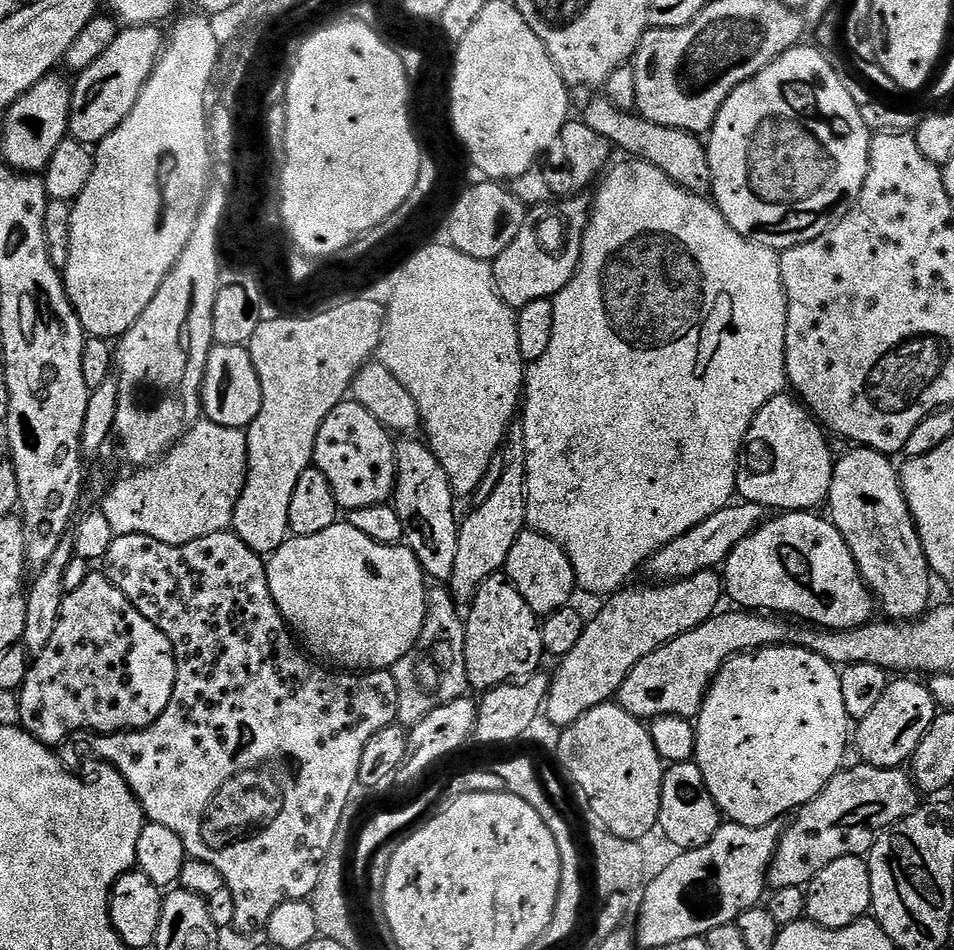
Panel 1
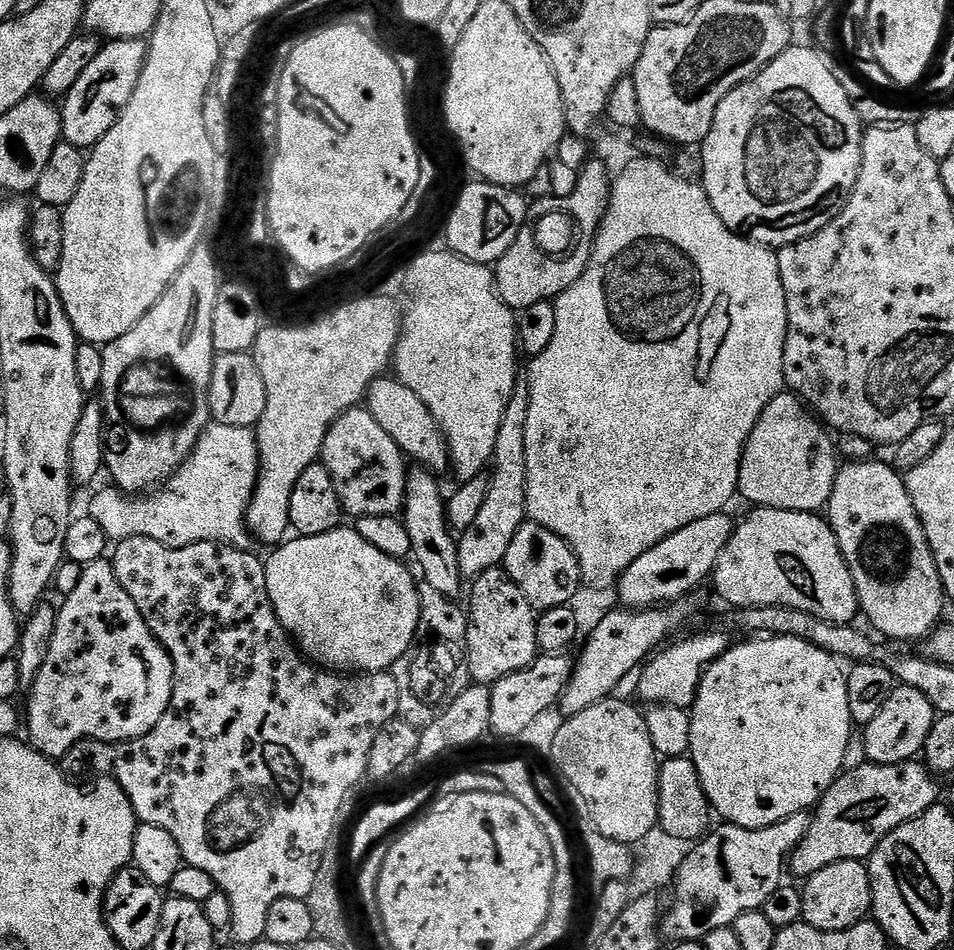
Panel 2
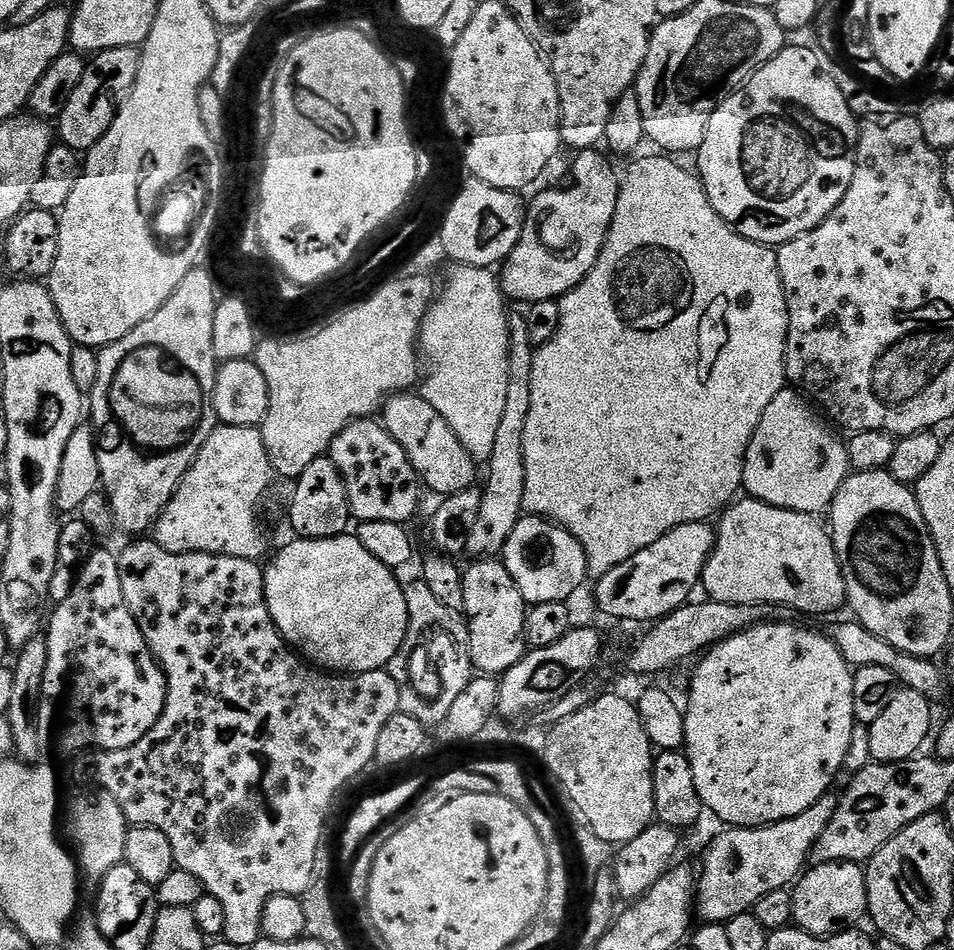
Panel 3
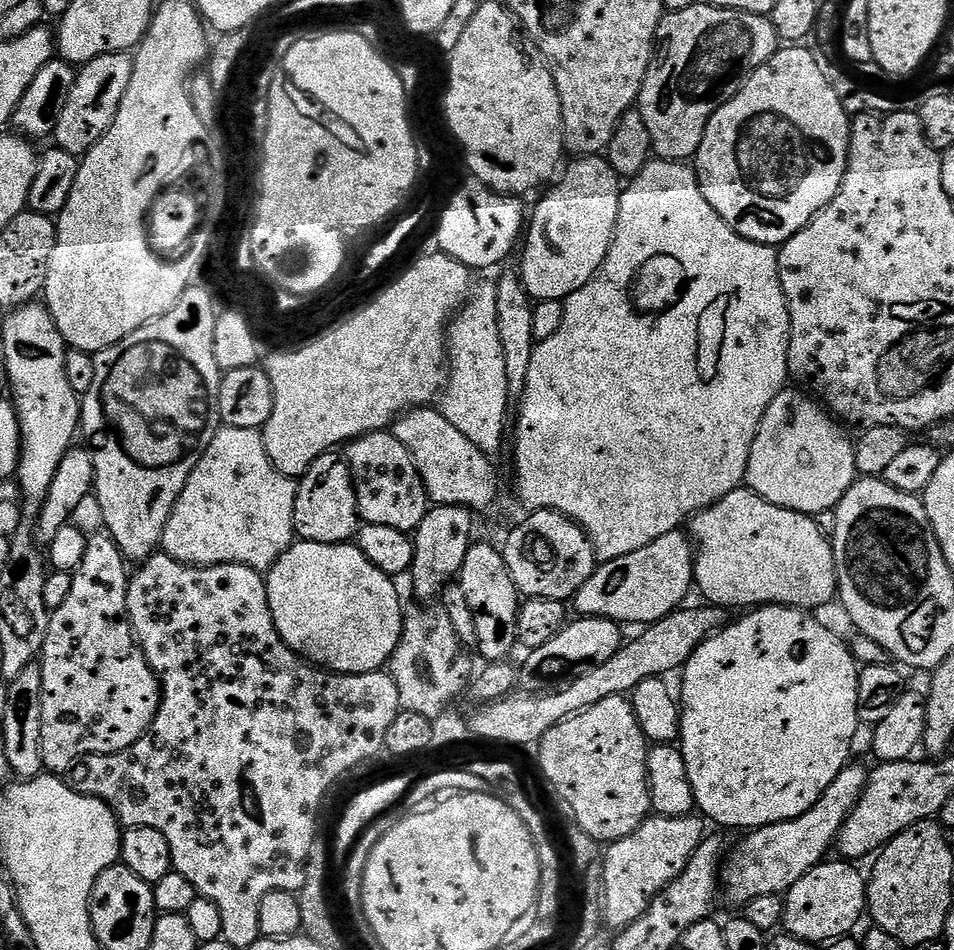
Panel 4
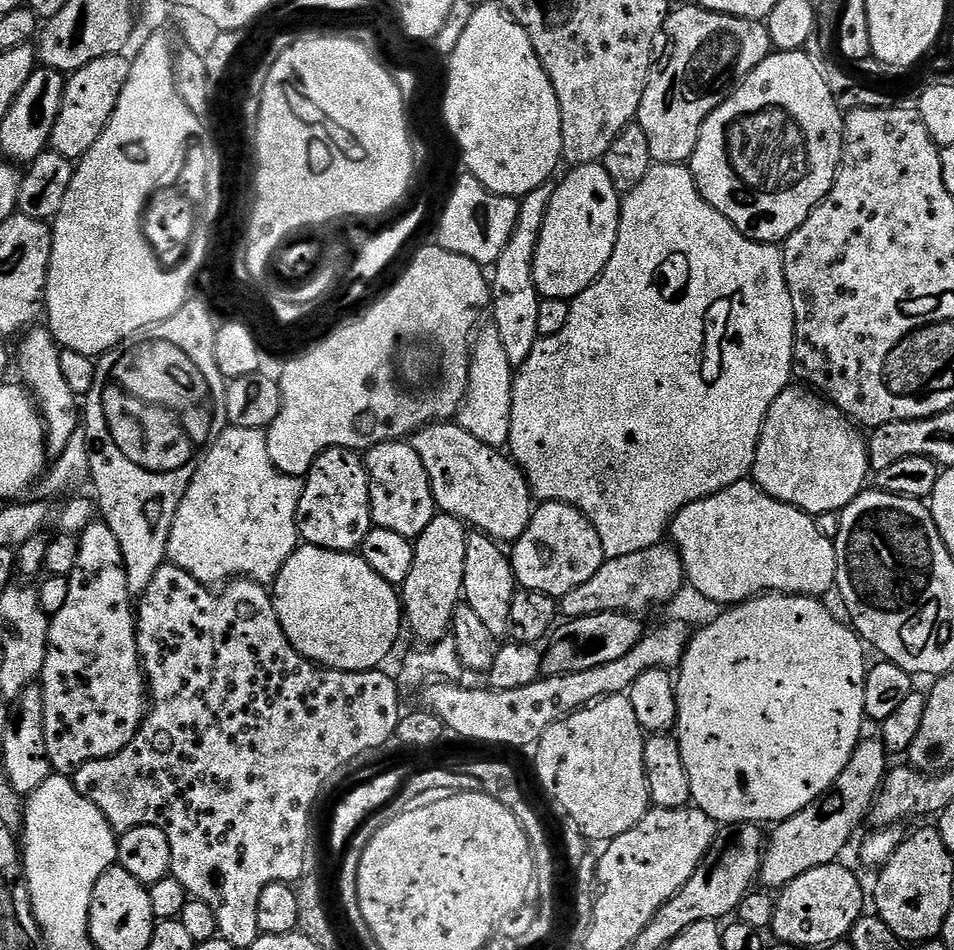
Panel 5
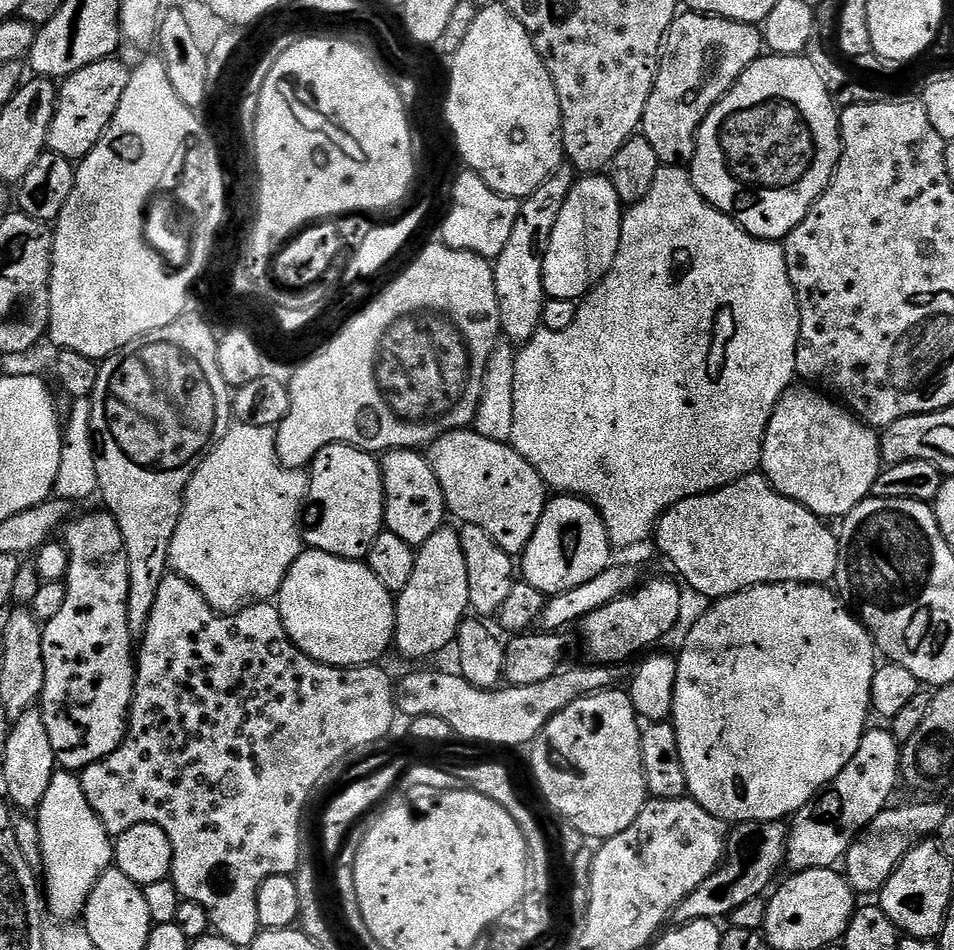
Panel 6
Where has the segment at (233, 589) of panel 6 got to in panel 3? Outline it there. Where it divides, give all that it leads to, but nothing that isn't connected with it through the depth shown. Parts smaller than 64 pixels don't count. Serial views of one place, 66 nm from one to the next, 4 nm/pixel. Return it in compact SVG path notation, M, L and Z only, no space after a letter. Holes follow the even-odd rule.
M220 424L206 438L206 446L202 446L198 458L194 458L178 490L157 518L156 543L174 554L205 552L263 561L269 552L260 525L260 503L272 484L272 476L274 469L260 428Z

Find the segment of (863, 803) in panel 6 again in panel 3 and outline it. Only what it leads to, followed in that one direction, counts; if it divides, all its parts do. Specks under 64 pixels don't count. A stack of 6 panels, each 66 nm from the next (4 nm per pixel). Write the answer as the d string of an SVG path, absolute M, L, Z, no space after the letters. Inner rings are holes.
M829 794L814 802L810 810L789 820L760 828L729 827L717 834L700 865L695 915L705 924L725 924L730 918L751 911L763 895L788 888L805 871L818 838L822 838L822 830L834 818L837 803L837 797Z

